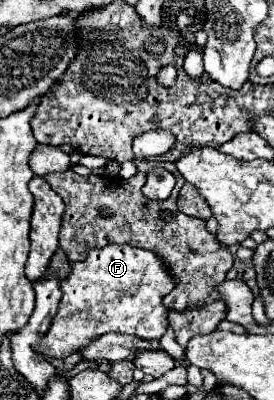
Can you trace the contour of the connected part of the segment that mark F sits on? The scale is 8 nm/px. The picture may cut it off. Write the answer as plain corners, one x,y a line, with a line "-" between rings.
107,245
103,249
91,249
85,261
69,265
69,277
59,279
63,291
59,311
53,317
49,331
35,347
37,353
63,359
81,345
87,345
93,337
105,333
133,335
145,341
161,339
165,335
169,325
163,295
175,287
175,281
155,253
129,245

